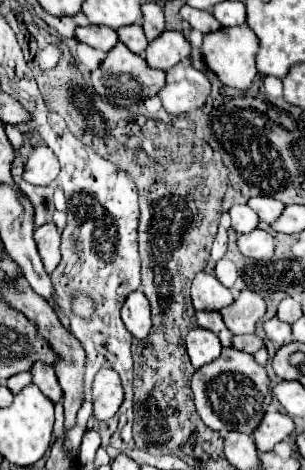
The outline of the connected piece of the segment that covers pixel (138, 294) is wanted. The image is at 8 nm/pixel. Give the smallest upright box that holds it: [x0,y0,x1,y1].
[122,291,152,339]

